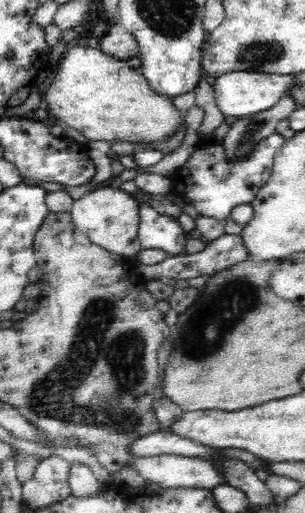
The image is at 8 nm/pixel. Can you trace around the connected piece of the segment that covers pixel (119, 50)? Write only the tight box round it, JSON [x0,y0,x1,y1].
[99,23,139,61]

